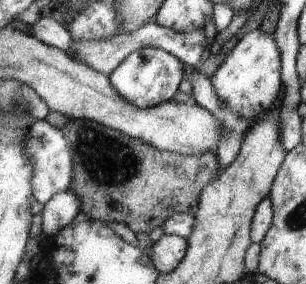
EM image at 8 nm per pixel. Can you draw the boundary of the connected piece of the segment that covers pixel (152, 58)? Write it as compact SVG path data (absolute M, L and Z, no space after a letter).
M153 47L133 51L113 70L110 83L122 97L137 108L146 109L173 100L184 76L185 65L172 54Z

